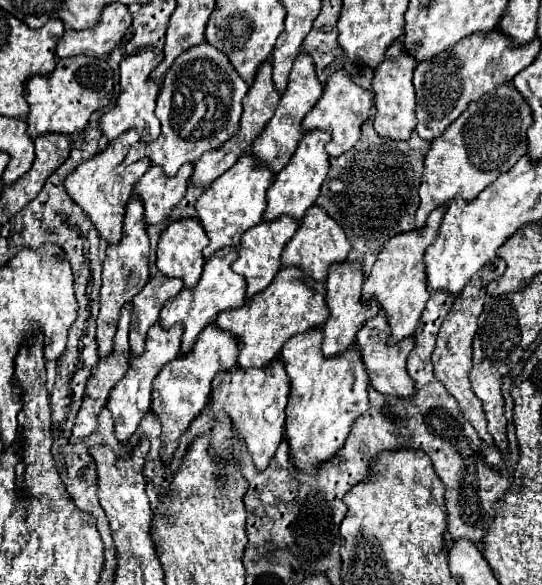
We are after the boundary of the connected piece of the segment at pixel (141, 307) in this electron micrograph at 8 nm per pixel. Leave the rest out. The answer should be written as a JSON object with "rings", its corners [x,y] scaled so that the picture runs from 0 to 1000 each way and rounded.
{"rings":[[[292,470],[266,487],[266,494],[244,511],[244,552],[240,552],[240,597],[247,610],[266,603],[273,562],[295,549],[295,532],[306,515],[321,511],[339,494],[339,484]]]}

